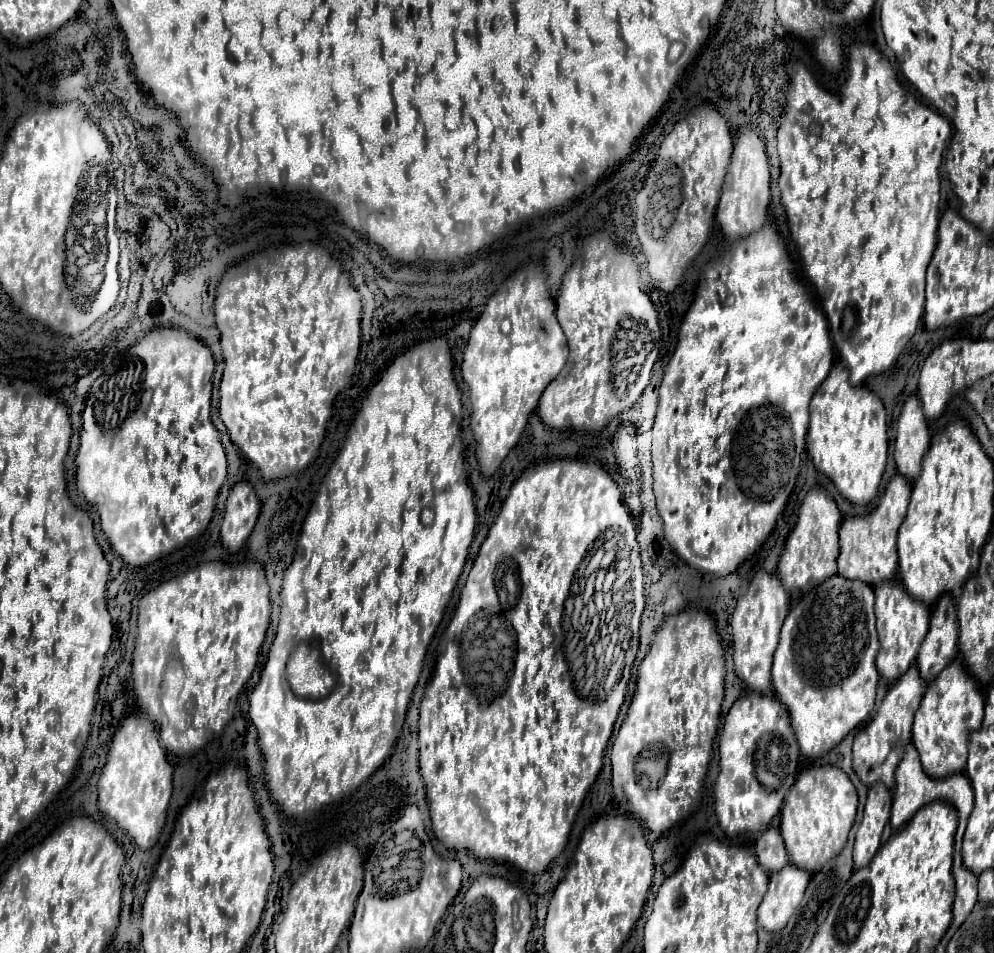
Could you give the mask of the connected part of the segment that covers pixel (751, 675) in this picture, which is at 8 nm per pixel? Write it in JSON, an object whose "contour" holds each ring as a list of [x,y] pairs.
{"contour":[[[760,569],[754,579],[750,581],[750,587],[748,587],[748,593],[744,595],[744,601],[740,603],[740,609],[734,609],[734,615],[732,615],[732,643],[734,643],[734,665],[736,665],[736,675],[748,685],[748,689],[752,691],[758,691],[758,693],[768,693],[772,691],[772,685],[770,685],[770,667],[772,667],[772,653],[778,645],[778,633],[780,633],[780,627],[788,615],[788,609],[790,609],[790,595],[786,593],[786,589],[782,587],[780,583],[780,577],[774,573],[770,575],[768,571]]]}

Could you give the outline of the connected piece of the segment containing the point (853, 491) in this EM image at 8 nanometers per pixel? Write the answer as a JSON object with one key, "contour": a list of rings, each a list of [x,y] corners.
{"contour":[[[834,365],[810,401],[810,425],[808,425],[806,445],[808,445],[808,455],[812,457],[816,469],[834,481],[842,497],[858,505],[870,503],[878,493],[878,485],[886,467],[886,451],[888,451],[886,411],[880,397],[866,387],[852,387],[848,383],[848,369]]]}

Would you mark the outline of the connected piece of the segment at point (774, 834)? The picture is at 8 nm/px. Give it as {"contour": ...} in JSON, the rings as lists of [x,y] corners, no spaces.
{"contour":[[[768,827],[760,833],[756,839],[756,855],[758,863],[768,871],[780,871],[788,863],[788,851],[784,845],[784,839],[776,827]]]}

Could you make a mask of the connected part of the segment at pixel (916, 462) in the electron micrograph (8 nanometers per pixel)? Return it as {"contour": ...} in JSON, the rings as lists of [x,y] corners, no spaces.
{"contour":[[[908,395],[896,427],[896,449],[894,459],[898,471],[910,481],[918,477],[922,457],[930,443],[930,429],[924,419],[924,411],[920,407],[918,395]]]}

